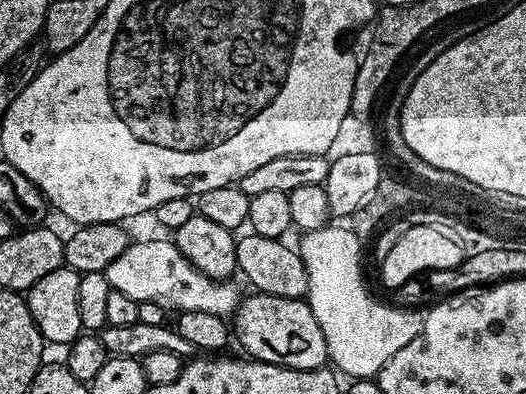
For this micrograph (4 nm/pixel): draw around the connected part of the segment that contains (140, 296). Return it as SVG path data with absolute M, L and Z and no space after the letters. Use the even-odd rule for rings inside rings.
M152 238L149 242L129 241L126 252L122 252L118 260L106 267L104 275L114 290L130 296L130 300L153 302L168 312L189 310L232 316L242 301L242 294L231 286L231 281L211 278L194 268L194 264L182 256L172 240L163 242L160 238Z

